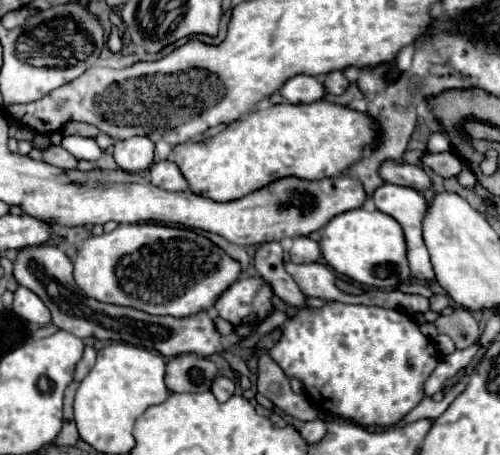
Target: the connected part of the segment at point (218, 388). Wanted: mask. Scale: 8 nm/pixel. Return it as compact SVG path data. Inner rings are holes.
M219 375L211 385L211 393L217 397L217 401L225 403L225 401L229 401L229 397L235 395L235 383L229 377Z

